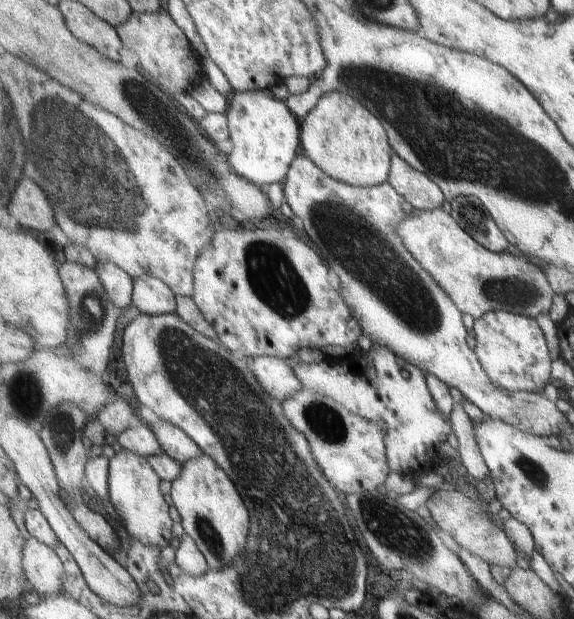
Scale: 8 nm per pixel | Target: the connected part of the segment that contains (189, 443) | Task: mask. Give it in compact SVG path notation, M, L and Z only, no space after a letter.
M159 419L158 423L149 423L148 425L155 431L165 453L183 466L205 456L204 450L178 426L162 419Z

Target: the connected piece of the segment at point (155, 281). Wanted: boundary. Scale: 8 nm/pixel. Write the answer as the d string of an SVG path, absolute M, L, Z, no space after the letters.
M144 276L134 279L133 313L147 315L175 314L176 294L160 278Z

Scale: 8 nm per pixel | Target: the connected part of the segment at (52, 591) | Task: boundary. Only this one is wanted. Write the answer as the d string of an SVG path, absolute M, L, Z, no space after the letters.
M27 535L24 548L24 569L31 588L39 594L53 596L65 589L64 564L47 543Z

